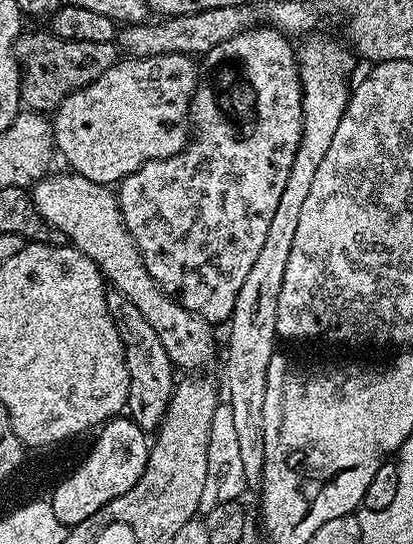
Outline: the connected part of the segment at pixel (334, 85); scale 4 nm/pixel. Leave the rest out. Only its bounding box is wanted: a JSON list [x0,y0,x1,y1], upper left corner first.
[225,35,354,495]

